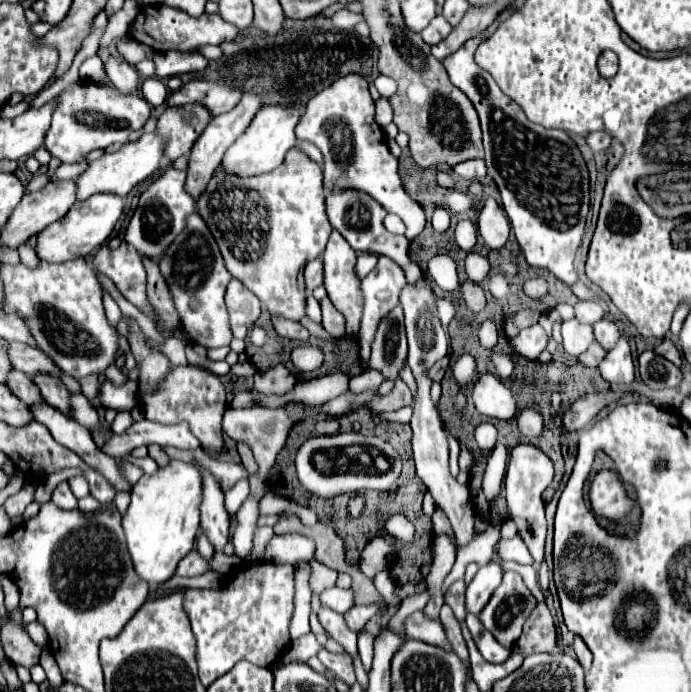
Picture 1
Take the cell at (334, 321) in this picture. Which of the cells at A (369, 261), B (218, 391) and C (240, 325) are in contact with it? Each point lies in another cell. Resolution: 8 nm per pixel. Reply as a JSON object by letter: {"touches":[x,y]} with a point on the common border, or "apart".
{"A":"apart","B":"apart","C":"apart"}

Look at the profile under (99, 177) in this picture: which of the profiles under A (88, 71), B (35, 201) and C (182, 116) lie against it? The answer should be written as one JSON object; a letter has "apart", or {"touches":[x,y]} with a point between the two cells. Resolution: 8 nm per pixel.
{"A":"apart","B":{"touches":[76,189]},"C":{"touches":[164,141]}}

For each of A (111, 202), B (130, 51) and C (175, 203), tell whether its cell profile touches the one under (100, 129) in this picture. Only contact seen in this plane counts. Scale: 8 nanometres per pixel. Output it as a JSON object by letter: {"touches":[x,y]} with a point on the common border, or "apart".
{"A":"apart","B":"apart","C":"apart"}

